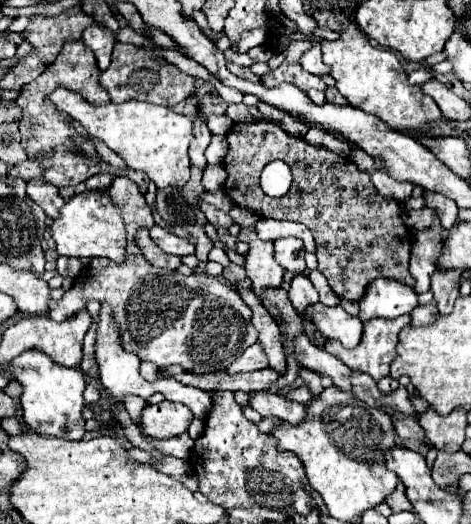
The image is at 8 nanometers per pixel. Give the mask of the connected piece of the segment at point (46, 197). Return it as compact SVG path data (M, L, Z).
M28 182L28 196L46 212L48 218L58 220L60 218L60 208L64 204L64 198L58 194L58 188L52 184L42 182Z

